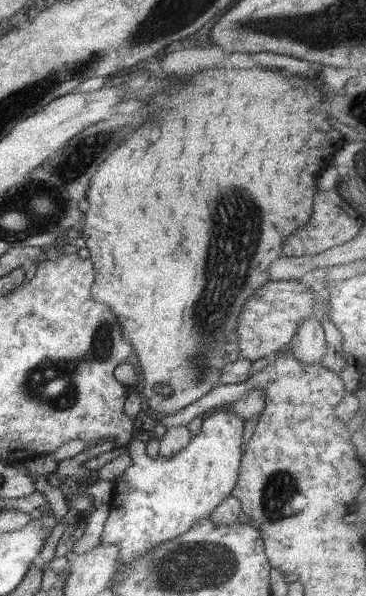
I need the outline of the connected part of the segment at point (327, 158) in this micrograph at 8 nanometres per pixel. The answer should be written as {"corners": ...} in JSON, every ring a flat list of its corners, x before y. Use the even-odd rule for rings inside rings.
{"corners":[[259,66,251,71,241,71,233,77,233,73,225,67,211,69,209,73,199,73,203,79,185,79,183,89,169,91,169,93,157,93,155,99,149,101,151,107,157,111,147,117,145,127,141,125,133,135,129,135,119,149,115,149,97,169,97,173,90,177,87,201,91,205,91,213,85,213,83,222,79,226,80,235,86,241,90,258,95,267,95,281,92,285,91,298,101,303,107,303,113,313,117,315,121,324,121,334,125,340,131,342,134,355,131,358,137,365,141,376,138,392,143,396,145,405,158,417,173,415,187,407,191,403,207,395,211,389,220,385,220,370,229,362,226,347,238,339,237,322,243,310,243,304,251,298,251,295,265,286,271,280,269,266,273,260,283,255,283,239,295,234,299,228,303,228,312,218,314,213,314,197,316,194,316,181,323,170,332,165,334,154,341,149,345,141,340,132,335,130,329,120,329,110,324,103,325,94,318,89,318,80,312,80,308,76,295,75,287,79,281,75,287,73,279,68,267,68],[279,107,277,115,283,117,283,125,289,127,289,131,279,133,261,133,259,123,263,117,275,115,275,109]]}

